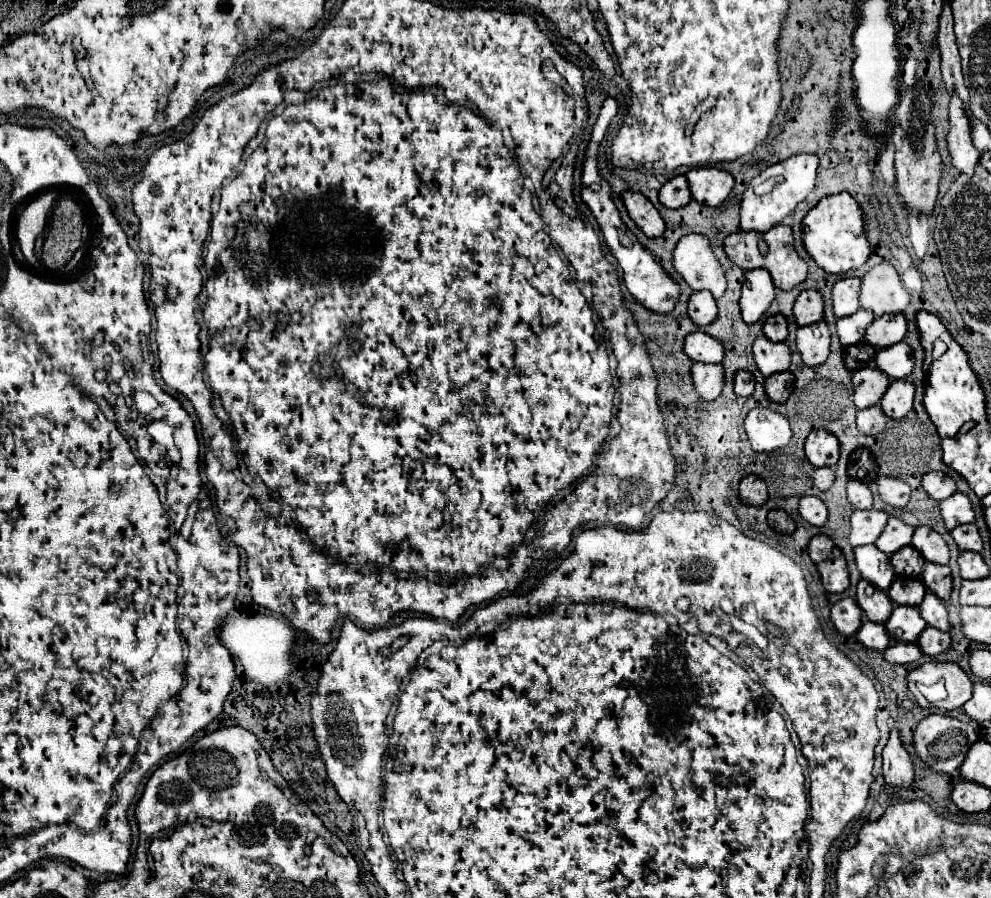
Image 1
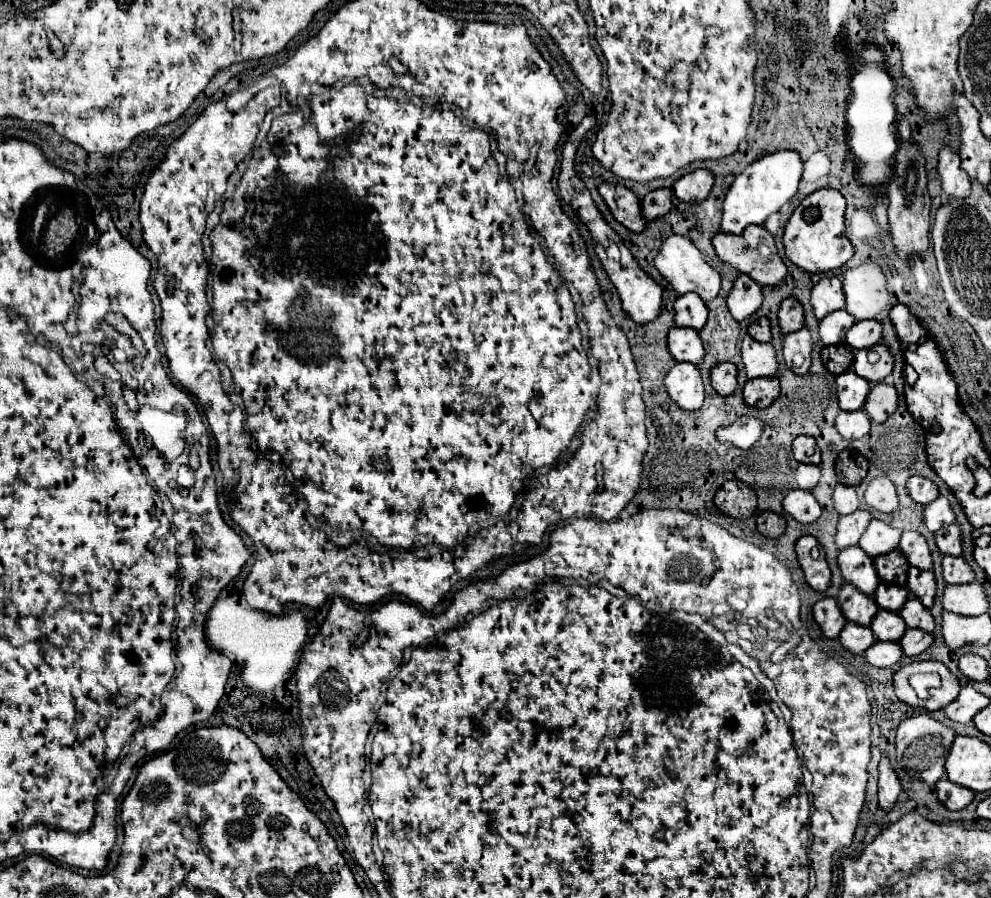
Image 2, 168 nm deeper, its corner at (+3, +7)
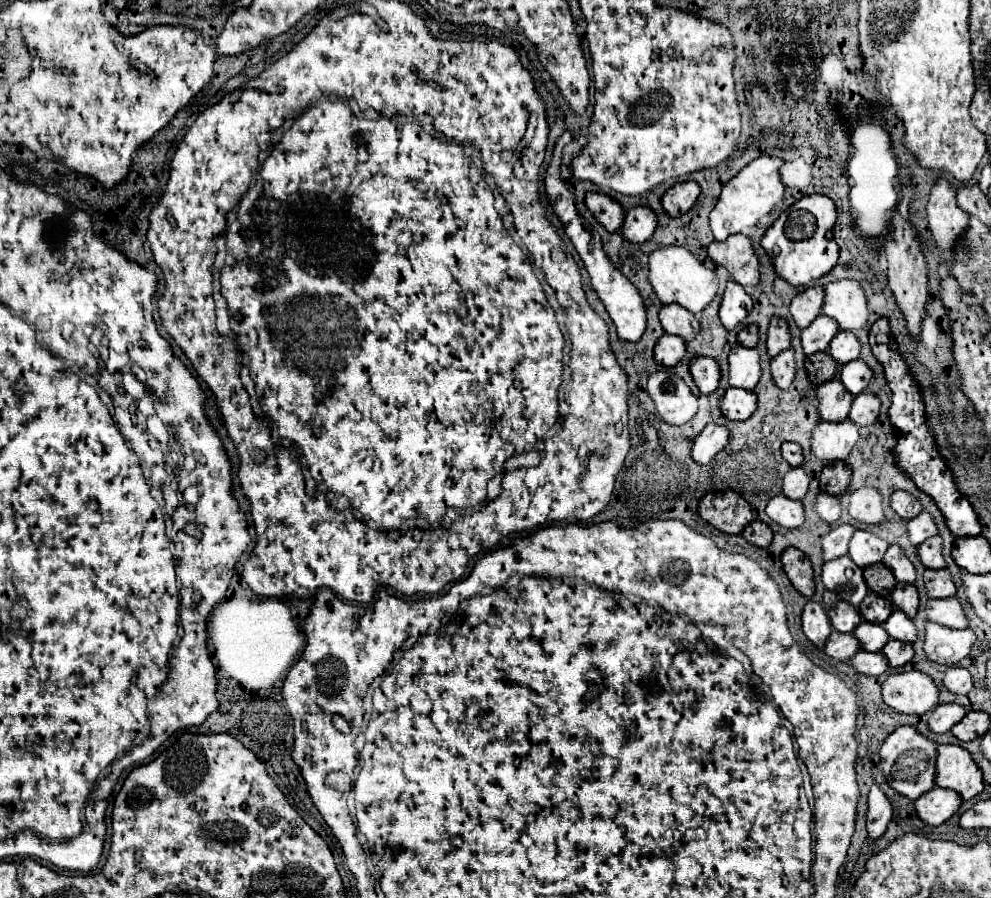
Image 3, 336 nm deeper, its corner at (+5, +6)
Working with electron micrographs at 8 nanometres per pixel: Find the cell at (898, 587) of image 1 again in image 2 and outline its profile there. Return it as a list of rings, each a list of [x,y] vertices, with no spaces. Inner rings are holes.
[[[879,583],[877,591],[873,593],[873,599],[879,605],[879,609],[897,613],[901,609],[901,605],[905,605],[905,601],[909,599],[909,591],[903,587],[897,587],[897,585]]]

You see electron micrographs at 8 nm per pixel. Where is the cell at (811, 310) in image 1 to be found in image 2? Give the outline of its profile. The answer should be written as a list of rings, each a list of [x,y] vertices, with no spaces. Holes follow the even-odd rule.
[[[787,297],[781,303],[781,309],[779,309],[777,317],[779,317],[779,327],[781,327],[783,335],[793,333],[793,331],[797,331],[797,329],[803,327],[803,307],[793,297]]]

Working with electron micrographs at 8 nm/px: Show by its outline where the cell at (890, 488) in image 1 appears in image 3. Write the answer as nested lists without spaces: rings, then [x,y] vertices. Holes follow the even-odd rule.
[[[863,486],[851,494],[849,502],[849,514],[853,520],[865,522],[865,524],[877,524],[885,518],[883,514],[883,496],[879,490],[871,486]]]

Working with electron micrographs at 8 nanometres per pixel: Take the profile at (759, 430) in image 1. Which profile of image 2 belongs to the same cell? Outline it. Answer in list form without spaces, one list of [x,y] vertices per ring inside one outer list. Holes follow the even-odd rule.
[[[745,415],[733,421],[731,425],[719,427],[717,439],[719,443],[729,443],[739,449],[749,449],[759,439],[759,429],[763,429],[763,423],[753,415]]]

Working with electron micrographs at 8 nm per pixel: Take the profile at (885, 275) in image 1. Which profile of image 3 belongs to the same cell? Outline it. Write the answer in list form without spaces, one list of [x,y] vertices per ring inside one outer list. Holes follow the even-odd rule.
[[[845,278],[825,286],[823,314],[839,322],[839,330],[859,330],[869,322],[867,298],[859,280]]]

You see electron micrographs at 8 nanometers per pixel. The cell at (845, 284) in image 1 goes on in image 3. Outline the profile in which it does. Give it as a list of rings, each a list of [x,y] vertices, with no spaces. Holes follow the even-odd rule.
[[[811,286],[797,294],[791,302],[791,314],[799,328],[807,328],[823,310],[823,296],[825,288],[823,286]]]

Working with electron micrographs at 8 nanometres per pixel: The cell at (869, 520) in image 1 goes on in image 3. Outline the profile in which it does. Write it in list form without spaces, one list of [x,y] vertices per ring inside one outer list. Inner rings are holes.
[[[839,524],[835,526],[825,538],[823,538],[823,558],[825,560],[833,560],[833,558],[839,558],[839,556],[845,556],[847,554],[847,544],[851,540],[855,532],[855,526],[853,524]]]

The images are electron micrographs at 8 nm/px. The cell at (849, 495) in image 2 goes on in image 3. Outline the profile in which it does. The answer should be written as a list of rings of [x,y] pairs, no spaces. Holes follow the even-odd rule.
[[[821,492],[817,496],[815,510],[825,522],[831,522],[831,524],[835,524],[841,518],[841,502],[839,502],[839,498],[831,496],[831,494],[825,494],[825,492]]]

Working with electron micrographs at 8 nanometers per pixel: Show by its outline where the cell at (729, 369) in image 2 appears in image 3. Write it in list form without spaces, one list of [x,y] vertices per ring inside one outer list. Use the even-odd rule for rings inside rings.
[[[695,358],[695,362],[691,362],[691,376],[701,394],[711,394],[719,388],[721,370],[713,358]]]

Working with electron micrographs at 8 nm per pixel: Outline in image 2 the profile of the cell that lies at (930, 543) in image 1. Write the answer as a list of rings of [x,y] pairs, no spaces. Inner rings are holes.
[[[905,531],[901,535],[899,549],[901,549],[901,553],[905,555],[905,559],[911,567],[917,567],[921,571],[929,571],[933,567],[931,553],[929,553],[927,541],[925,541],[923,535],[919,535],[915,531]]]

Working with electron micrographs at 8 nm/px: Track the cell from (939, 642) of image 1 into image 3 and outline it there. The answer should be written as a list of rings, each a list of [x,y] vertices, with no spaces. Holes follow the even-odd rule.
[[[889,640],[887,646],[883,648],[883,654],[887,656],[889,666],[899,668],[899,666],[905,666],[905,664],[915,656],[915,650],[913,650],[913,644],[911,644],[911,642]]]

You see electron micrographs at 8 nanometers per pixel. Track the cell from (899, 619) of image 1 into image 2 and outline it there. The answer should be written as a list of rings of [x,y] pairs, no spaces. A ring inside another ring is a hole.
[[[879,611],[875,617],[873,617],[873,635],[879,639],[879,641],[899,641],[901,635],[905,633],[905,623],[901,621],[901,617],[897,613],[889,613],[889,611]]]

